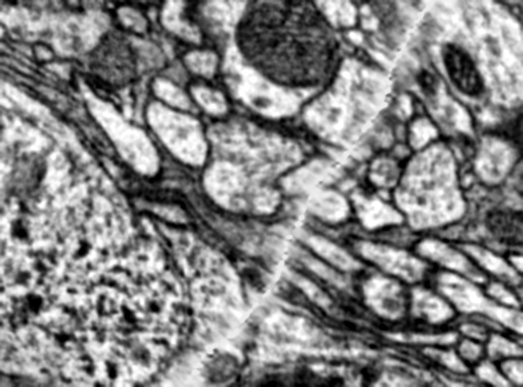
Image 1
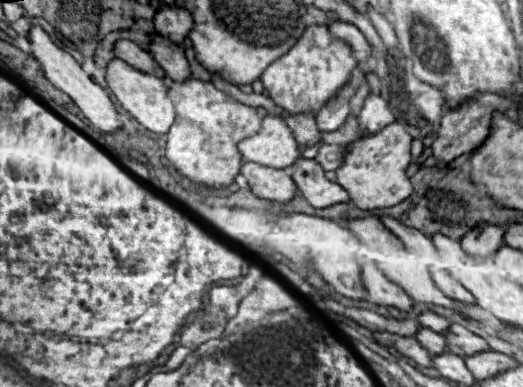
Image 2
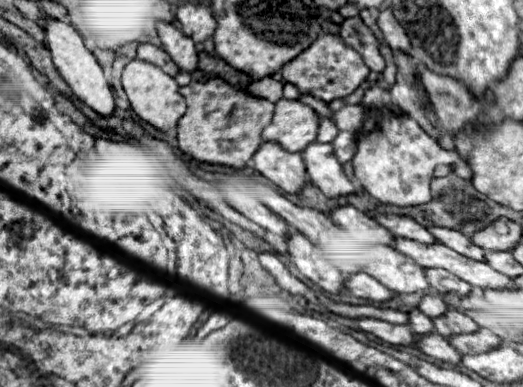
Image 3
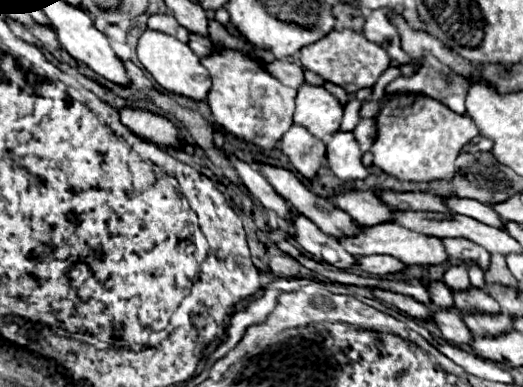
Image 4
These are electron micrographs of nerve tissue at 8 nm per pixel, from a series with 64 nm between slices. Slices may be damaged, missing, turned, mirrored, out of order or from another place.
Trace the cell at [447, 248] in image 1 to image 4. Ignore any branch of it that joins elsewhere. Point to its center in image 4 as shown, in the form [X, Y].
[366, 208]

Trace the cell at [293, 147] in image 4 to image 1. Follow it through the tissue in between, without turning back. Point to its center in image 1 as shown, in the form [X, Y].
[325, 203]

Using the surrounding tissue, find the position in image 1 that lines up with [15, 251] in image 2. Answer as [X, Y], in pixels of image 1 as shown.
[21, 309]

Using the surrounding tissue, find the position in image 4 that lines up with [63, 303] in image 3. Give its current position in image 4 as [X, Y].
[83, 322]

